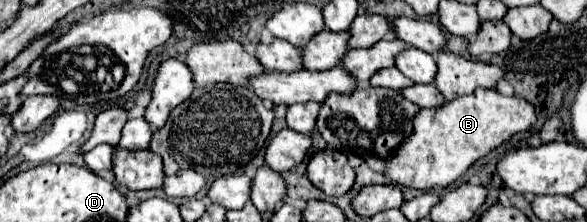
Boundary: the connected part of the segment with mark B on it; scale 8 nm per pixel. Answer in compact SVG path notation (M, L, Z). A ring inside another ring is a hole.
M475 90L473 94L455 98L451 102L447 102L441 108L423 108L417 116L415 116L415 132L399 146L397 154L393 158L387 160L387 170L385 174L401 186L411 186L415 190L441 190L451 186L453 182L457 182L479 158L487 156L489 152L493 152L495 148L499 148L501 144L509 142L511 136L519 134L519 132L527 132L533 128L533 124L537 122L535 116L535 108L533 104L529 104L527 100L513 96L501 96L495 90Z

